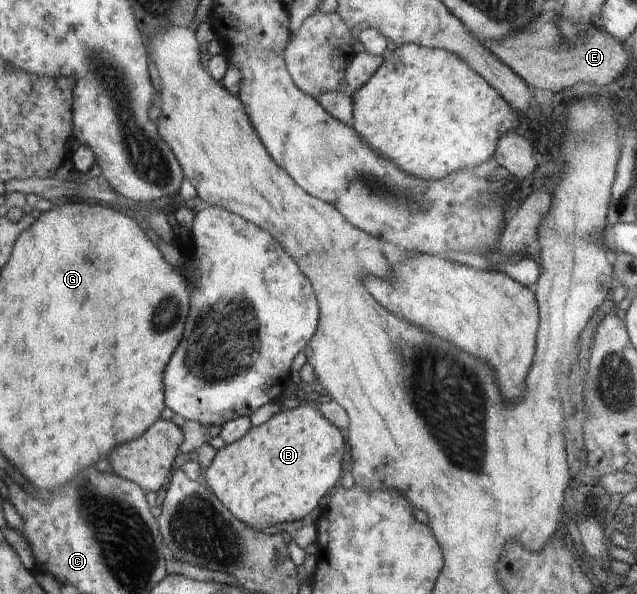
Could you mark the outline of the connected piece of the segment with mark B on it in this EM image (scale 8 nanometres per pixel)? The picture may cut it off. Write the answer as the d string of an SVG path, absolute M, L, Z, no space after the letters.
M301 404L293 410L279 410L265 424L217 450L203 474L209 489L235 518L261 531L273 524L301 520L317 508L319 500L337 484L343 456L341 432L323 418L317 406Z

